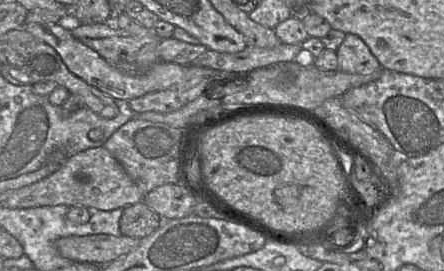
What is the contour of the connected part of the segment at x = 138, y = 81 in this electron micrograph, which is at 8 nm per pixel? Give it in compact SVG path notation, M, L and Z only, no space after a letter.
M62 21L58 23L28 23L24 25L24 29L29 33L31 33L35 38L51 46L59 54L64 64L74 75L84 80L89 85L98 88L100 91L112 97L114 100L129 101L131 99L141 97L147 93L166 90L179 83L186 83L188 80L192 79L193 77L202 77L205 78L203 80L208 80L208 86L206 87L206 89L208 90L208 87L214 82L222 81L223 79L226 79L232 75L236 75L225 71L220 71L210 68L196 67L192 65L179 65L176 63L168 63L164 61L156 62L149 69L147 69L142 73L128 74L127 72L121 71L118 68L112 66L104 58L102 58L96 51L86 46L81 41L77 40L71 33L70 23L67 23L66 21Z

